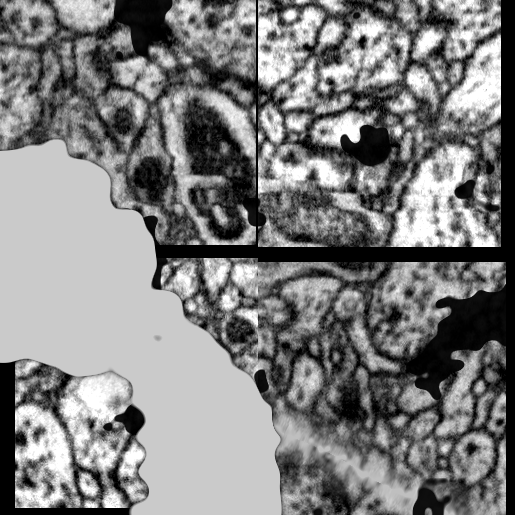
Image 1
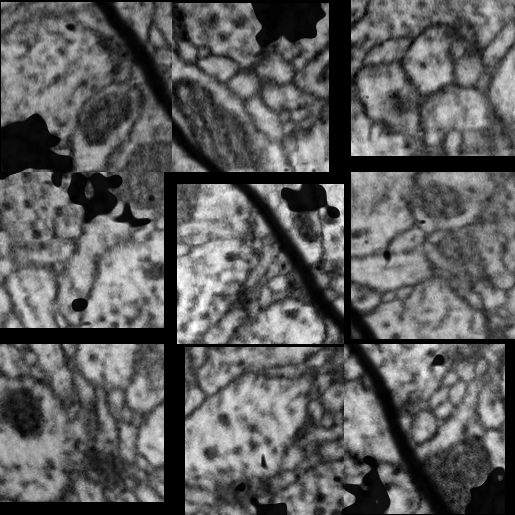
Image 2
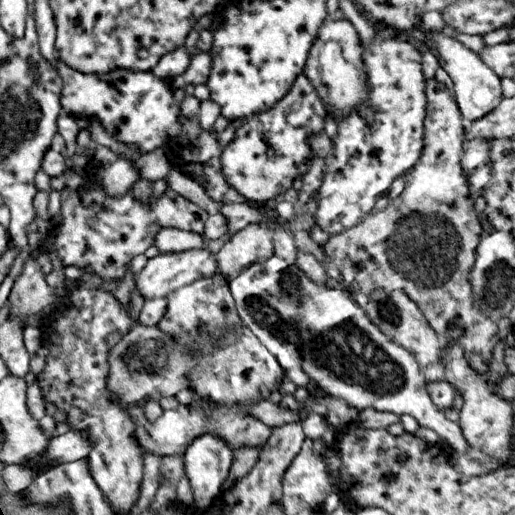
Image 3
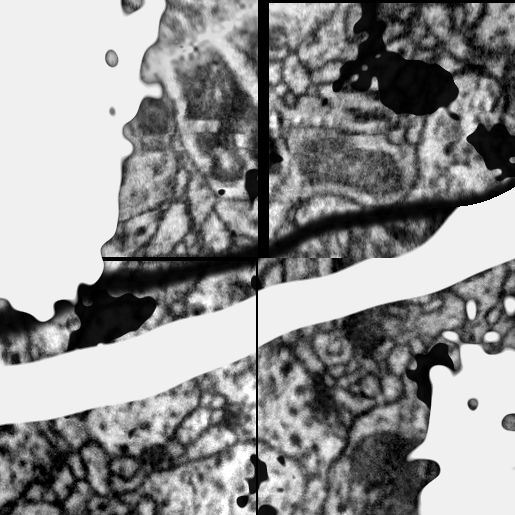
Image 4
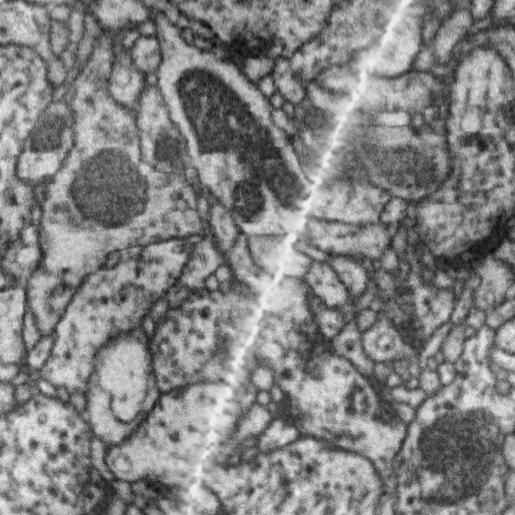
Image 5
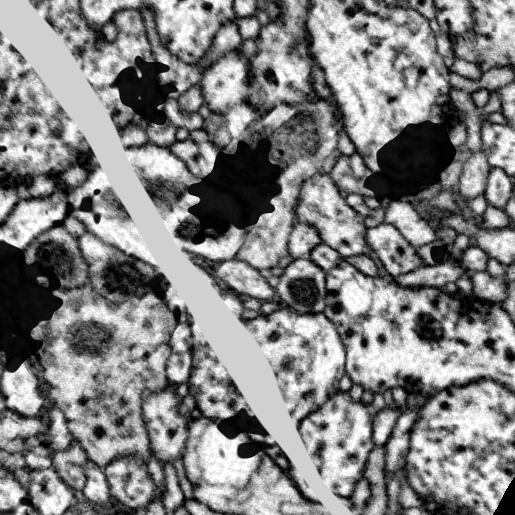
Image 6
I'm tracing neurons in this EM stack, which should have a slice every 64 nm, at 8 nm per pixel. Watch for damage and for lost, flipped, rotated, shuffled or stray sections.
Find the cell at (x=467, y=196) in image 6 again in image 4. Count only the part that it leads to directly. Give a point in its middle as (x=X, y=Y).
(x=450, y=317)

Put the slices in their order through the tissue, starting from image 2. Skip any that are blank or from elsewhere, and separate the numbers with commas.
2, 3, 5, 4, 1, 6

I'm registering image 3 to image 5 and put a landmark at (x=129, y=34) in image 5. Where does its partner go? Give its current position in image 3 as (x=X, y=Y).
(x=462, y=400)

